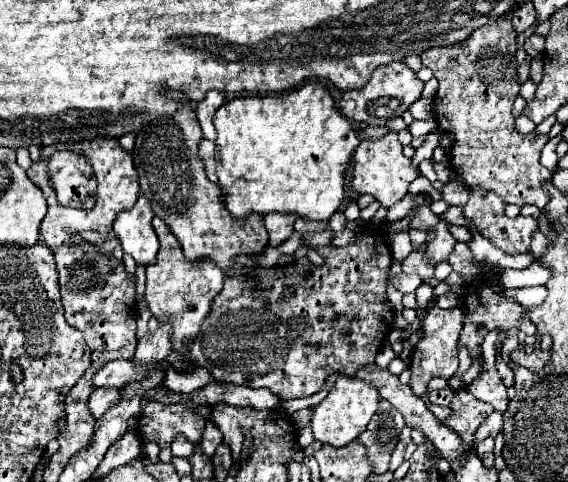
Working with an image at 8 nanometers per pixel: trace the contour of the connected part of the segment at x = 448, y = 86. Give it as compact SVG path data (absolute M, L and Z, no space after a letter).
M497 19L495 25L485 25L475 29L469 35L469 39L449 47L433 47L425 51L421 57L423 57L423 65L429 67L433 75L439 79L439 89L433 99L437 113L435 117L439 127L447 133L453 133L455 137L450 155L450 165L455 169L455 173L463 177L467 187L479 185L487 191L497 193L505 203L515 203L519 207L537 205L539 209L543 209L549 199L541 189L541 183L551 177L551 171L539 163L539 155L543 145L549 141L549 135L539 135L539 133L521 135L513 127L511 103L519 95L519 85L521 85L517 79L515 51L517 51L517 33L511 21Z

